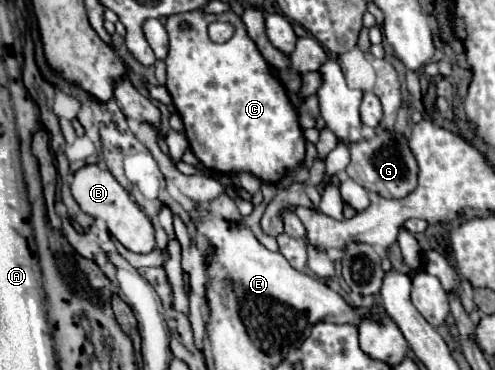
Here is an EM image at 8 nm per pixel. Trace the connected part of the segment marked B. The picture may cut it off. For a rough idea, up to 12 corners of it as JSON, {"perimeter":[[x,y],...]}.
{"perimeter":[[96,163],[72,177],[80,209],[108,219],[130,251],[150,253],[154,229],[112,173]]}

